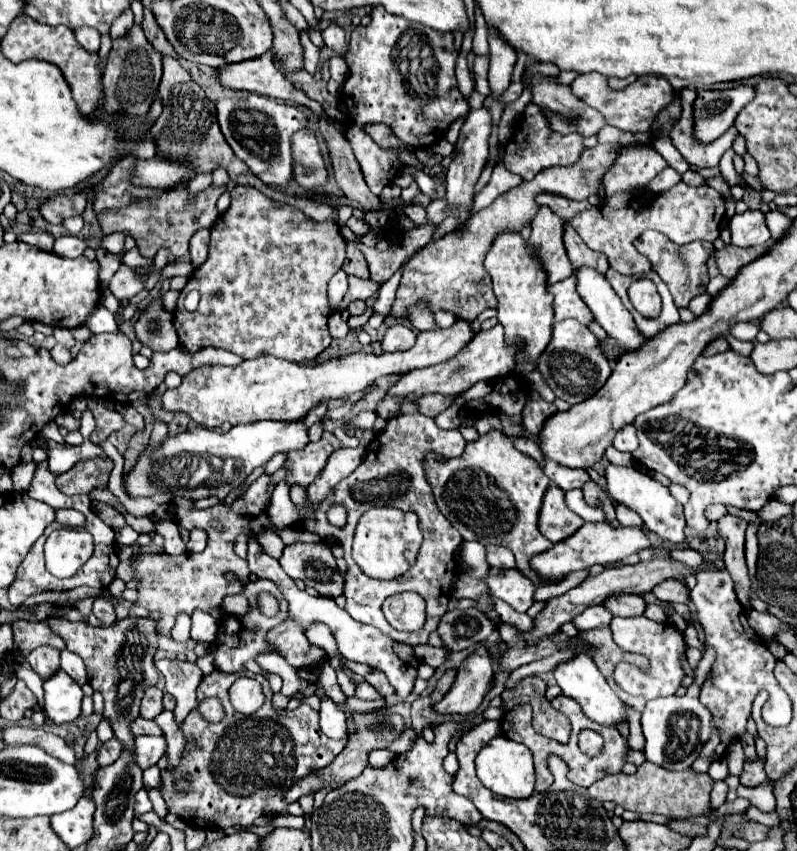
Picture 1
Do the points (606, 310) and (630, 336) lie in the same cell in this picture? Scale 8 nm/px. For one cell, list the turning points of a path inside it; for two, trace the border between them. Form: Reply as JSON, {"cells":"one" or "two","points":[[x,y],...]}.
{"cells":"one","points":[[616,320]]}

